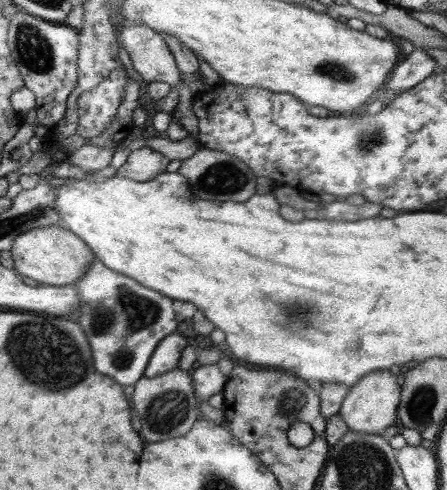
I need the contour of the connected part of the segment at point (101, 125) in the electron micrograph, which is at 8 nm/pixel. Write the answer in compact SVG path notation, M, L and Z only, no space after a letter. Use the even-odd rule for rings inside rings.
M123 68L111 72L97 88L79 96L77 133L91 139L106 130L121 105L127 86L127 72Z

